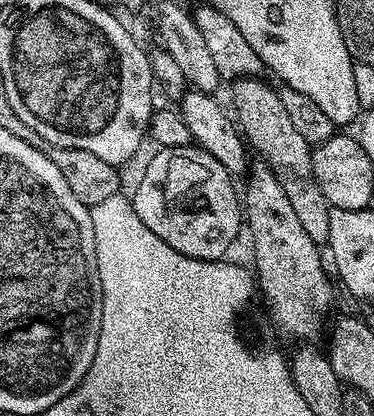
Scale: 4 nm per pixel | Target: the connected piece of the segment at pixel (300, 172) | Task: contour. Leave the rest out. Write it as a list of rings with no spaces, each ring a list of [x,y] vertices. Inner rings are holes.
[[[263,77],[258,78],[238,78],[231,83],[232,86],[232,106],[231,113],[234,115],[234,121],[241,134],[244,135],[247,145],[257,150],[259,157],[274,172],[278,184],[282,184],[286,197],[289,198],[291,206],[294,208],[298,221],[302,224],[302,229],[310,240],[318,244],[327,243],[330,236],[330,207],[326,196],[322,196],[322,188],[318,188],[318,180],[314,180],[314,164],[312,163],[313,147],[309,146],[306,140],[295,130],[294,123],[280,99],[279,89],[270,87],[264,83]]]

